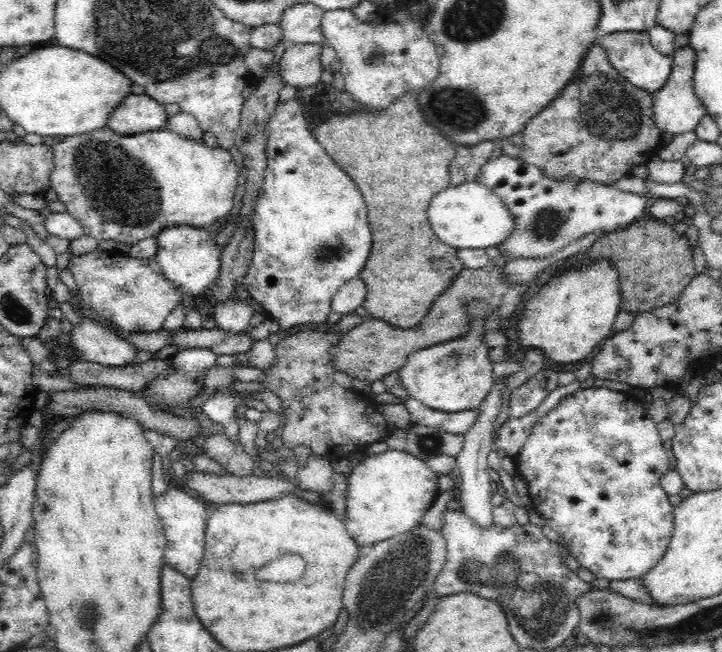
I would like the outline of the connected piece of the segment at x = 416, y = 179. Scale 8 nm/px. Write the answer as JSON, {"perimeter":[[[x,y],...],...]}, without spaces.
{"perimeter":[[[411,92],[402,94],[388,108],[374,113],[363,111],[331,114],[312,132],[330,158],[354,178],[368,206],[368,222],[372,226],[374,244],[360,274],[367,289],[362,306],[373,319],[382,320],[392,327],[408,329],[417,326],[434,300],[448,288],[448,284],[452,284],[454,276],[462,270],[462,262],[456,256],[458,249],[452,250],[450,246],[442,244],[430,230],[430,224],[426,220],[426,210],[432,196],[451,185],[448,166],[455,156],[456,144],[446,140],[438,134],[436,128],[426,124],[417,96]]]}

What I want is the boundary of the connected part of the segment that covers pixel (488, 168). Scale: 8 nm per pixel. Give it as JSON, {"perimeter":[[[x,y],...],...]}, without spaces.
{"perimeter":[[[503,153],[497,158],[488,159],[488,162],[486,162],[486,164],[484,164],[482,168],[480,168],[480,172],[476,174],[476,181],[484,184],[485,187],[490,188],[490,190],[498,194],[498,196],[500,196],[500,199],[502,199],[502,202],[504,202],[504,205],[508,207],[508,211],[510,211],[510,213],[514,215],[514,232],[512,232],[512,236],[508,236],[508,238],[504,240],[504,242],[502,242],[500,246],[498,246],[498,248],[500,248],[502,251],[507,251],[508,256],[512,258],[510,260],[516,260],[521,256],[523,256],[525,259],[534,257],[536,257],[536,259],[541,259],[543,257],[552,255],[557,251],[560,251],[560,249],[567,244],[570,244],[570,242],[574,242],[578,240],[578,238],[582,238],[582,236],[590,234],[590,232],[601,231],[608,233],[617,230],[618,228],[624,228],[637,219],[640,219],[640,216],[642,216],[642,214],[644,214],[644,210],[646,210],[647,198],[642,194],[624,192],[616,189],[614,185],[598,184],[597,182],[590,182],[589,180],[580,180],[580,182],[575,180],[575,178],[566,178],[566,180],[548,180],[547,176],[544,176],[543,172],[539,168],[532,166],[531,164],[522,162],[521,160],[518,160],[517,157],[506,155]]]}

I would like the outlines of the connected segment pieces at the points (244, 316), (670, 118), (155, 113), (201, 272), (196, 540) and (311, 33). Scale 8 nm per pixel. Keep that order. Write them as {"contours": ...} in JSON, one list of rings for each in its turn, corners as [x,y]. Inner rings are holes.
{"contours":[[[[231,299],[224,303],[217,303],[213,318],[216,329],[231,334],[242,334],[251,329],[250,320],[255,311],[246,300]]],[[[686,45],[678,49],[672,56],[672,70],[668,76],[668,80],[660,90],[652,93],[654,104],[652,104],[652,119],[656,121],[656,125],[660,127],[662,134],[684,134],[684,132],[692,132],[698,123],[706,116],[706,107],[702,101],[696,97],[694,87],[692,87],[692,77],[695,70],[694,49],[690,45]]],[[[130,93],[114,112],[108,116],[107,127],[122,136],[134,136],[142,132],[154,132],[166,127],[168,114],[165,105],[146,94]]],[[[172,226],[164,228],[155,237],[157,254],[154,259],[165,278],[186,297],[206,294],[218,279],[221,270],[221,250],[214,243],[211,232],[193,226]]],[[[168,487],[160,496],[153,498],[153,503],[167,541],[163,562],[189,579],[195,577],[203,559],[210,510],[204,507],[200,499],[176,487]]],[[[314,3],[295,4],[284,10],[280,18],[280,29],[284,41],[289,44],[326,45],[324,33],[320,27],[324,11]]]]}

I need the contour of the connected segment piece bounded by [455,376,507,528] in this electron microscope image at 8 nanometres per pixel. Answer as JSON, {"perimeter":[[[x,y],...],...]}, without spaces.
{"perimeter":[[[507,376],[500,377],[499,380],[493,382],[494,386],[491,392],[486,396],[486,399],[480,404],[480,414],[474,422],[474,426],[463,435],[462,450],[455,456],[458,471],[460,471],[460,496],[461,511],[478,527],[490,528],[494,523],[492,518],[493,507],[491,500],[490,477],[486,471],[488,466],[488,454],[494,451],[493,420],[499,411],[499,406],[502,403],[502,390],[504,390],[505,380]]]}

